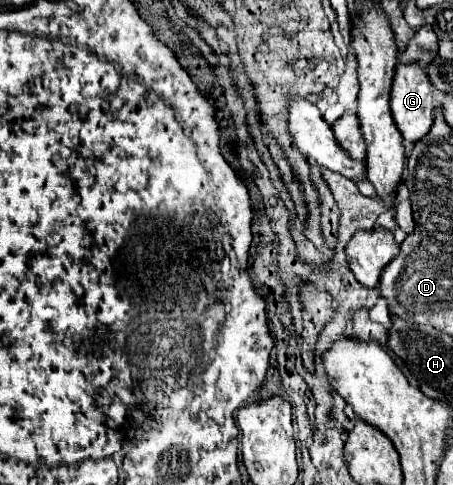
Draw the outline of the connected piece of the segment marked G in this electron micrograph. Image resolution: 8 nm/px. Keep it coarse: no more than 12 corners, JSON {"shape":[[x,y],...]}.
{"shape":[[398,65],[392,115],[406,141],[432,125],[434,87],[420,65]]}

